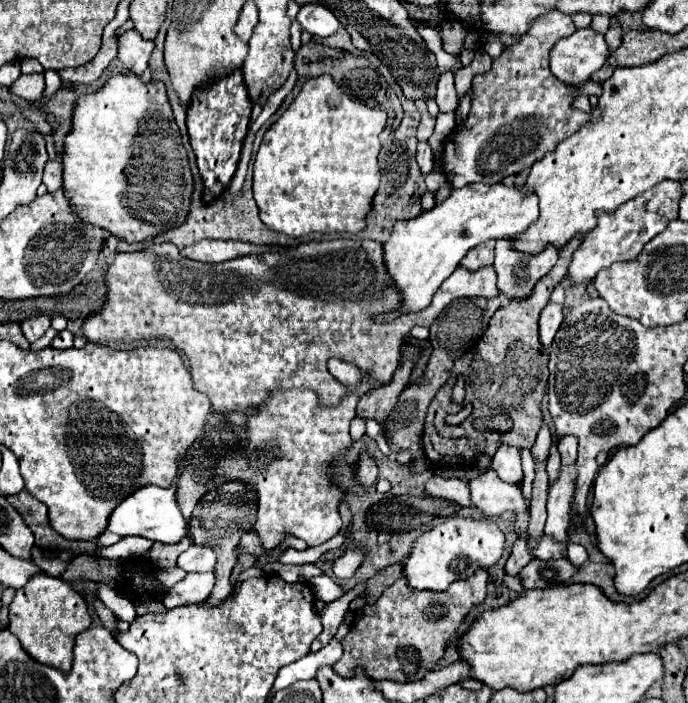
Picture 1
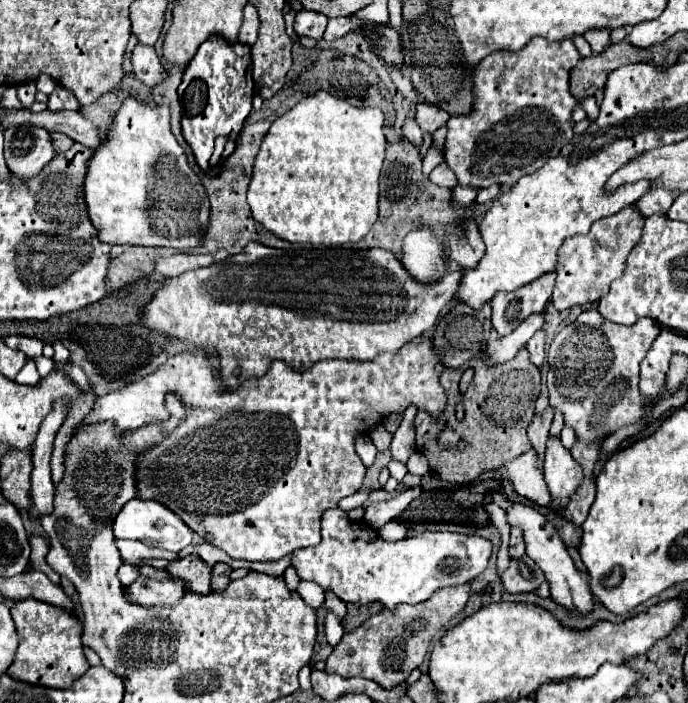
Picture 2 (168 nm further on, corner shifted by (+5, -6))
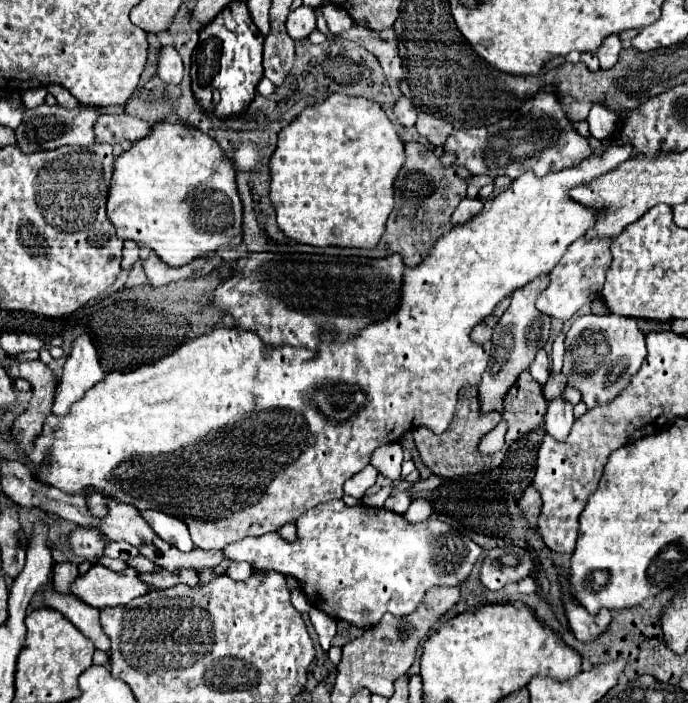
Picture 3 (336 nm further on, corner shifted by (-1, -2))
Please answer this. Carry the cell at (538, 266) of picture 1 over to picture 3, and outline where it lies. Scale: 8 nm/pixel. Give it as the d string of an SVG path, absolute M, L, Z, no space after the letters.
M536 278L534 282L528 282L526 286L518 288L512 294L512 302L510 302L508 310L498 320L498 326L494 326L494 334L492 334L494 354L492 354L486 374L482 374L482 382L478 386L482 412L502 408L502 398L504 398L506 390L514 384L518 374L530 366L536 350L546 344L548 334L550 334L550 318L544 312L536 310L536 300L546 290L546 286L548 286L548 278L546 280Z

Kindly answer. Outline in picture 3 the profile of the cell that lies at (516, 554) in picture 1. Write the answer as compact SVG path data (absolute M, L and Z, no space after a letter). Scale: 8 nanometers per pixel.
M530 486L526 488L526 492L522 494L522 498L518 500L518 508L520 512L524 514L524 520L532 526L532 528L538 528L538 514L540 514L540 494Z

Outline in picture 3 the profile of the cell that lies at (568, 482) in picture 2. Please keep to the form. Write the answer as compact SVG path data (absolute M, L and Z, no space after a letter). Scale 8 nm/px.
M556 398L548 402L544 428L546 434L550 434L554 440L564 442L572 430L574 418L572 418L572 406L564 398Z

